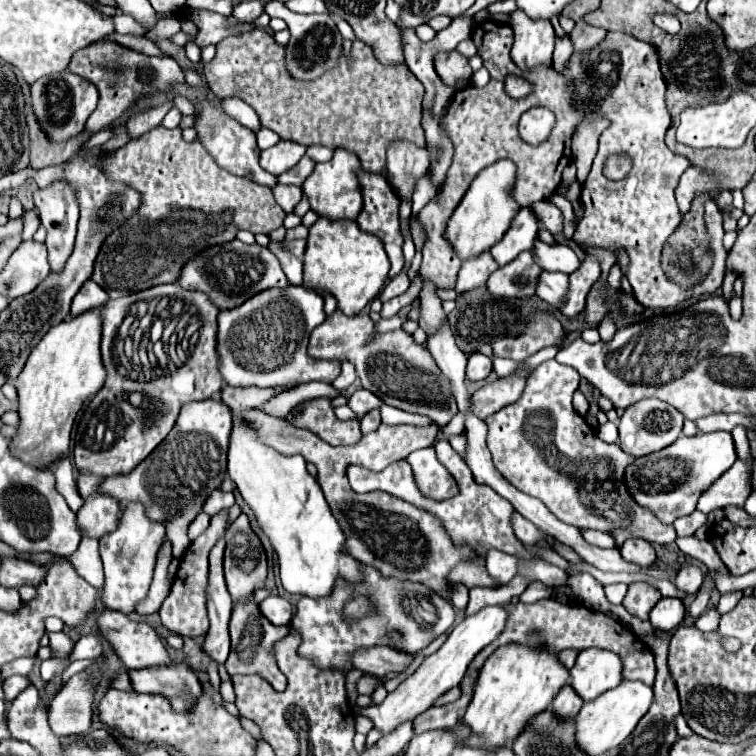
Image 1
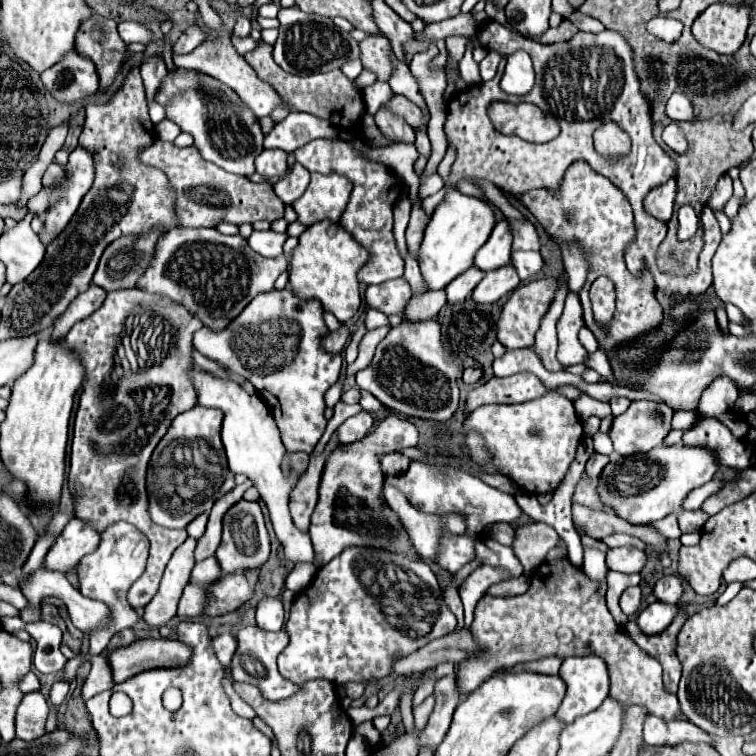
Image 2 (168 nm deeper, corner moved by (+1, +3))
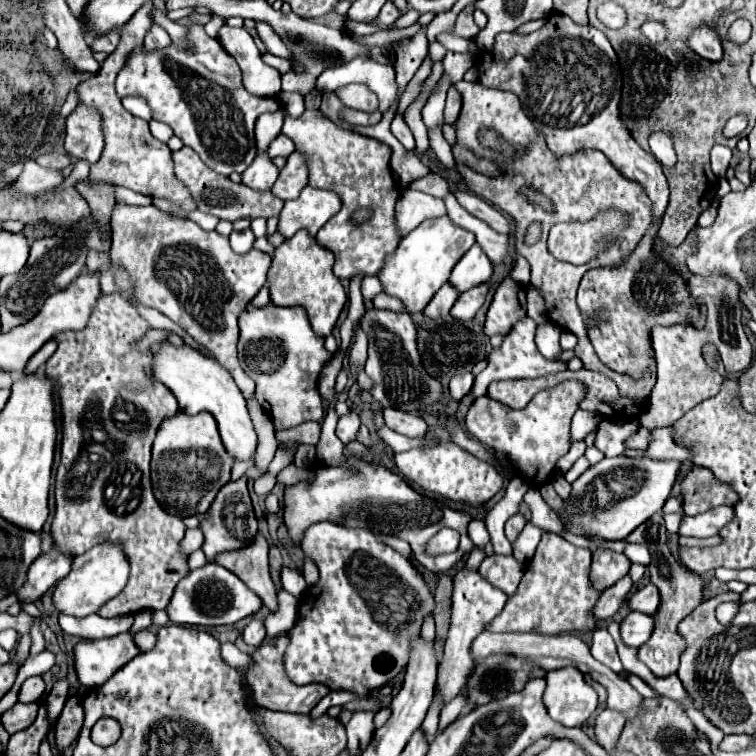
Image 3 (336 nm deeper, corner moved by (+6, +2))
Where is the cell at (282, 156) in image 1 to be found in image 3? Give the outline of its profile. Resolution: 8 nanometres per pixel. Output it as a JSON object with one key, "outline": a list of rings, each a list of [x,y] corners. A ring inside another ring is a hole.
{"outline":[[[260,153],[252,165],[242,173],[242,183],[256,189],[256,191],[270,191],[276,183],[278,167],[272,163],[272,159],[266,153]]]}

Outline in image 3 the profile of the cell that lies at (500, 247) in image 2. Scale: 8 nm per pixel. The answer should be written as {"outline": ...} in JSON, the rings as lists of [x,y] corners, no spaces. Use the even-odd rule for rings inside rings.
{"outline":[[[474,245],[454,265],[448,283],[456,287],[458,293],[464,293],[480,283],[486,283],[490,277],[492,277],[492,263],[488,261],[488,257],[484,257],[482,249]]]}

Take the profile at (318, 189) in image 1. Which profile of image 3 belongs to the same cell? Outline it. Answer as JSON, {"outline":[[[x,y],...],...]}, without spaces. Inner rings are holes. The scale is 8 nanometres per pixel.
{"outline":[[[304,187],[300,197],[286,201],[278,217],[278,233],[290,239],[296,231],[306,229],[310,237],[340,209],[340,199],[332,191]]]}

